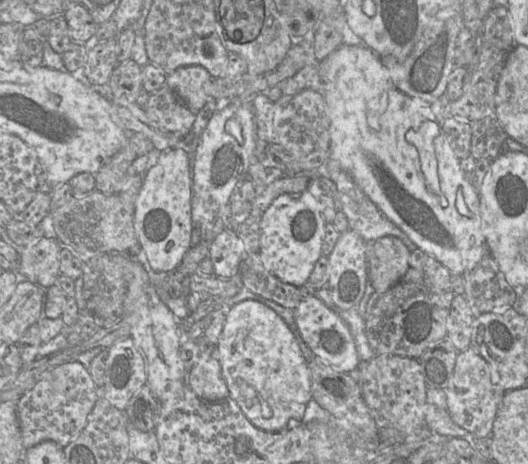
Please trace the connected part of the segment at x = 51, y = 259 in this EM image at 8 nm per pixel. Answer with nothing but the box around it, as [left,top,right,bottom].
[17,237,59,289]

